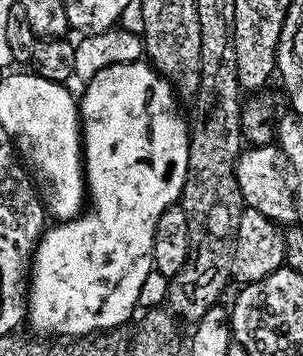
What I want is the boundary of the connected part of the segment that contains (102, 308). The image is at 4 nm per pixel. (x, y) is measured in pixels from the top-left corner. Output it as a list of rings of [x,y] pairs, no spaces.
[[[148,60],[115,63],[91,80],[84,82],[85,94],[79,97],[79,116],[81,118],[81,147],[83,164],[85,166],[85,184],[87,186],[87,201],[91,208],[82,212],[80,217],[71,221],[62,221],[46,228],[40,241],[37,242],[31,254],[31,276],[27,281],[27,325],[34,329],[37,335],[49,335],[57,339],[80,339],[94,333],[103,333],[107,329],[119,329],[126,324],[125,320],[138,308],[140,288],[149,272],[153,271],[153,240],[155,239],[155,223],[159,223],[159,215],[167,211],[167,207],[178,204],[181,192],[187,179],[187,155],[189,154],[189,126],[186,118],[181,118],[173,108],[179,104],[175,90],[169,80],[162,77]]]

